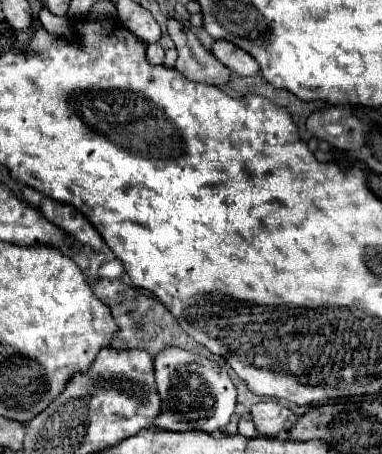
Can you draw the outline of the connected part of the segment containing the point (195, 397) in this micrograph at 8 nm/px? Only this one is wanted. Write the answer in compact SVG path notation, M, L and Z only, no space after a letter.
M163 350L163 354L155 358L155 382L163 410L163 416L157 416L153 422L155 428L169 432L215 432L223 428L235 412L237 390L227 370L199 354L185 350Z

